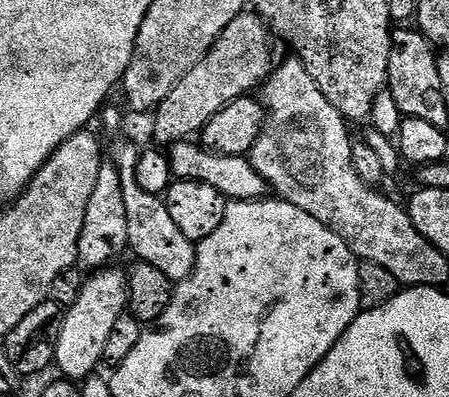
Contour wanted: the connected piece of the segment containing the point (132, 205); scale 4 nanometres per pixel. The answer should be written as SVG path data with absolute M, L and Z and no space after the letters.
M122 141L114 149L112 164L118 169L122 180L124 209L127 211L127 239L129 252L134 252L139 262L144 265L156 267L171 283L186 280L194 270L195 242L188 240L176 223L172 223L172 215L168 215L168 207L161 196L144 191L136 183L136 163L140 156L137 149L130 141Z

